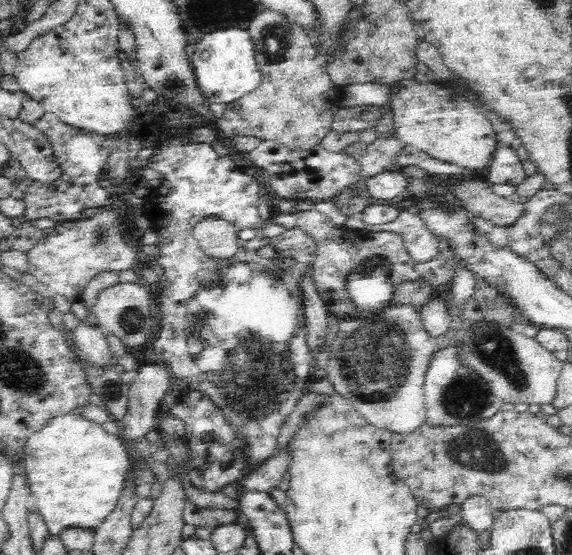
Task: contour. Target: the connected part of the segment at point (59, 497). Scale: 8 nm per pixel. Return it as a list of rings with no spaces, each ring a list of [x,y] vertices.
[[[70,413],[48,421],[27,439],[22,448],[22,463],[30,491],[36,496],[40,515],[46,520],[52,535],[60,535],[72,528],[94,530],[104,523],[116,507],[130,467],[126,444],[119,435],[108,433],[100,423],[92,423]]]

